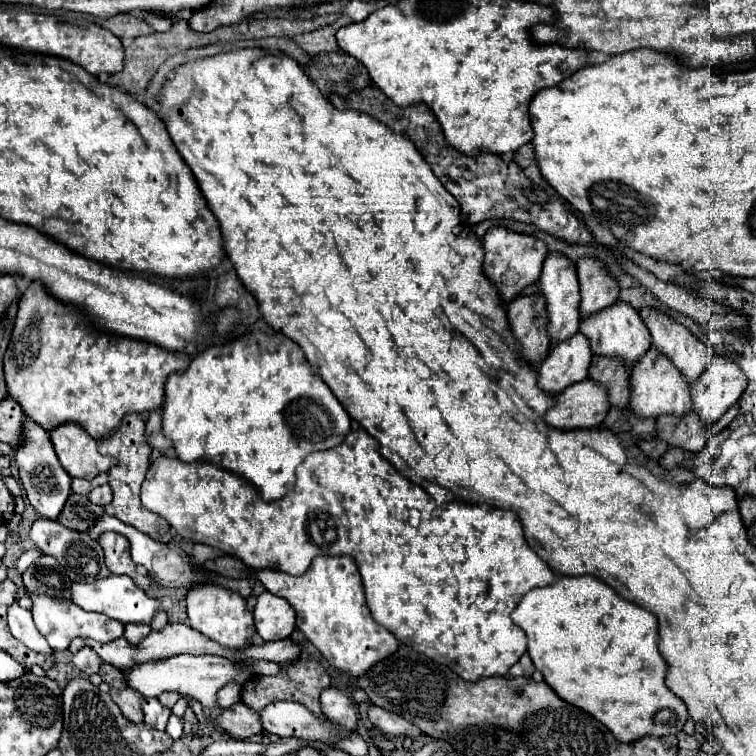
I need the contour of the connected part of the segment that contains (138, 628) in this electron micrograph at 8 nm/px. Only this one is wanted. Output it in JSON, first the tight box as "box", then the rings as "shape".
{"box":[125,624,151,644],"shape":[[[126,624],[125,625],[125,638],[131,644],[139,644],[151,632],[150,625],[146,624]]]}

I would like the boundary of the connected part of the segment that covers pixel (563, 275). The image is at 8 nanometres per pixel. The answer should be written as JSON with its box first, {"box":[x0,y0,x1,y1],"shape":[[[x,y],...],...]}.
{"box":[541,254,579,346],"shape":[[[549,254],[545,264],[543,264],[543,272],[541,272],[541,294],[545,298],[545,310],[547,310],[547,334],[549,334],[549,342],[551,346],[571,338],[575,332],[579,332],[579,282],[575,278],[577,270],[575,264],[561,256],[561,254]]]}

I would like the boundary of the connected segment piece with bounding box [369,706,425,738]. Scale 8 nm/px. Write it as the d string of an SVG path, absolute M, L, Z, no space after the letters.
M371 706L369 708L369 720L371 724L381 730L383 734L391 736L391 738L419 738L419 736L425 736L419 728L415 728L415 724L409 724L405 718L399 718L397 714L391 714L383 708L377 708L377 706Z

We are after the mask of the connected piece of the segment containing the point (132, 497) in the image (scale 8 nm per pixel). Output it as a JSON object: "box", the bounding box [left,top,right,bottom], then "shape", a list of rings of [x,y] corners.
{"box":[99,414,171,542],"shape":[[[127,414],[123,418],[119,430],[99,442],[99,452],[105,456],[117,458],[117,466],[113,466],[109,470],[109,484],[113,488],[113,502],[109,506],[105,506],[105,512],[109,516],[119,518],[125,524],[131,524],[139,532],[149,534],[157,542],[169,542],[171,540],[171,532],[169,532],[171,526],[167,524],[167,520],[149,512],[147,508],[143,508],[141,500],[139,500],[139,490],[145,480],[145,472],[149,468],[149,456],[151,456],[151,448],[145,442],[145,418],[141,414]]]}

